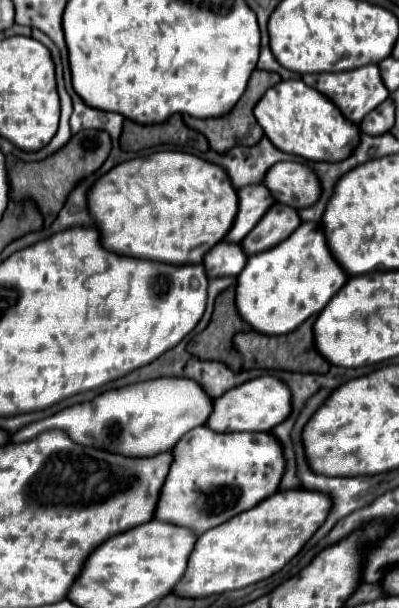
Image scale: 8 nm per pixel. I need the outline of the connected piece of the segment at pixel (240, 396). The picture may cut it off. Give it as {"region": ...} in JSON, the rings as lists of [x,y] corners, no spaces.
{"region":[[[259,376],[215,398],[211,416],[207,418],[205,426],[211,428],[213,432],[269,432],[277,424],[281,424],[289,416],[289,412],[291,412],[289,388],[273,376]]]}

